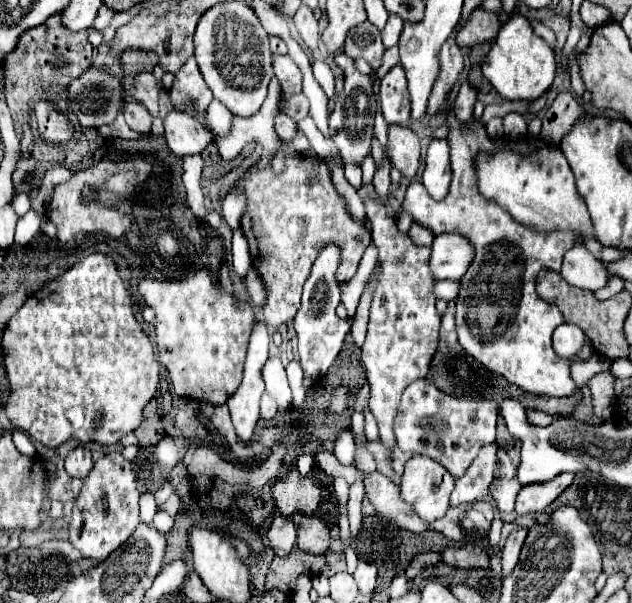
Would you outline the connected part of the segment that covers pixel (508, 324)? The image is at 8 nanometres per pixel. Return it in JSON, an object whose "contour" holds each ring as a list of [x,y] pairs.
{"contour":[[[449,114],[447,124],[451,126],[447,140],[451,144],[451,168],[453,168],[449,194],[441,202],[437,202],[427,194],[421,182],[411,182],[403,200],[403,210],[411,214],[413,222],[431,230],[435,236],[443,232],[459,232],[463,238],[471,242],[471,246],[475,246],[475,260],[471,262],[471,268],[467,268],[463,278],[459,280],[459,300],[455,300],[455,326],[457,326],[459,342],[485,368],[505,376],[507,380],[511,380],[525,392],[543,394],[543,396],[571,396],[577,388],[569,376],[569,362],[559,358],[551,346],[553,330],[565,320],[557,306],[547,304],[537,296],[535,278],[537,278],[537,272],[543,268],[543,262],[561,262],[563,254],[575,244],[577,236],[575,232],[535,232],[533,228],[527,228],[515,222],[497,204],[487,202],[485,198],[479,196],[477,186],[475,186],[473,156],[483,148],[491,152],[491,148],[501,148],[501,146],[525,152],[525,148],[527,150],[531,148],[527,142],[491,140],[481,124],[473,124],[469,132],[461,132],[461,122],[453,114]]]}

